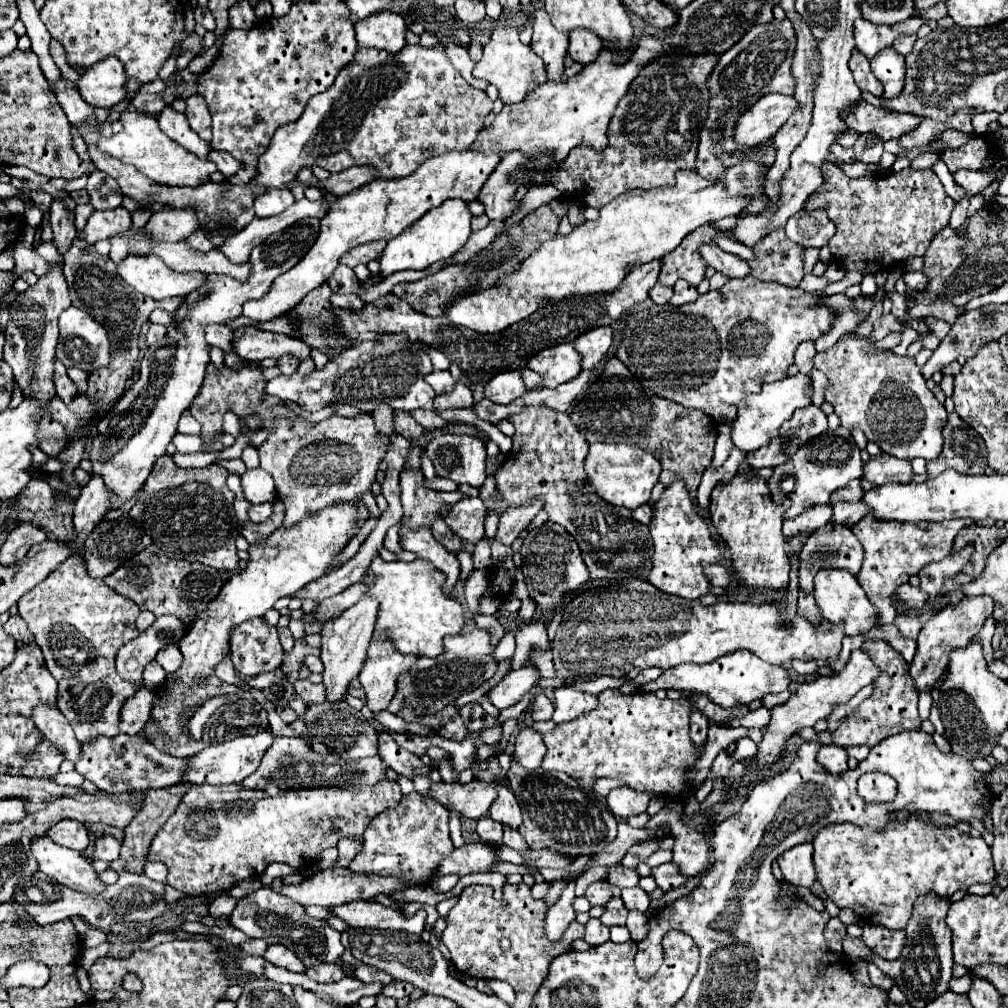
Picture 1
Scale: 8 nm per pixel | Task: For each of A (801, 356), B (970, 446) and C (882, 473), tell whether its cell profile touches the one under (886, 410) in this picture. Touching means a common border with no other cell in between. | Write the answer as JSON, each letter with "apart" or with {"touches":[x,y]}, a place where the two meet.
{"A":{"touches":[813,359]},"B":{"touches":[943,440]},"C":{"touches":[895,457]}}

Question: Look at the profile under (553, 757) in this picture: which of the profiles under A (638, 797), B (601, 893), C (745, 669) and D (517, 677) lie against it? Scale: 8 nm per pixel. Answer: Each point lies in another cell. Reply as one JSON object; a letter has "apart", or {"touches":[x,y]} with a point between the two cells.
{"A":{"touches":[639,789]},"B":"apart","C":{"touches":[715,703]},"D":"apart"}

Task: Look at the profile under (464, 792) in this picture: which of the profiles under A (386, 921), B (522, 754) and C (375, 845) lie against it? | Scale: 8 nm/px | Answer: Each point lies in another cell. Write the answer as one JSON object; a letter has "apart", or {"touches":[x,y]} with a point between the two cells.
{"A":"apart","B":"apart","C":{"touches":[440,802]}}

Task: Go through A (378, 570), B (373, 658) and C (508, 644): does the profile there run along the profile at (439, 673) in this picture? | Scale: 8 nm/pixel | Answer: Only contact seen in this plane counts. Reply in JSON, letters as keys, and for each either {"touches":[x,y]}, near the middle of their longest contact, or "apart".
{"A":{"touches":[442,646]},"B":{"touches":[396,678]},"C":{"touches":[493,656]}}

